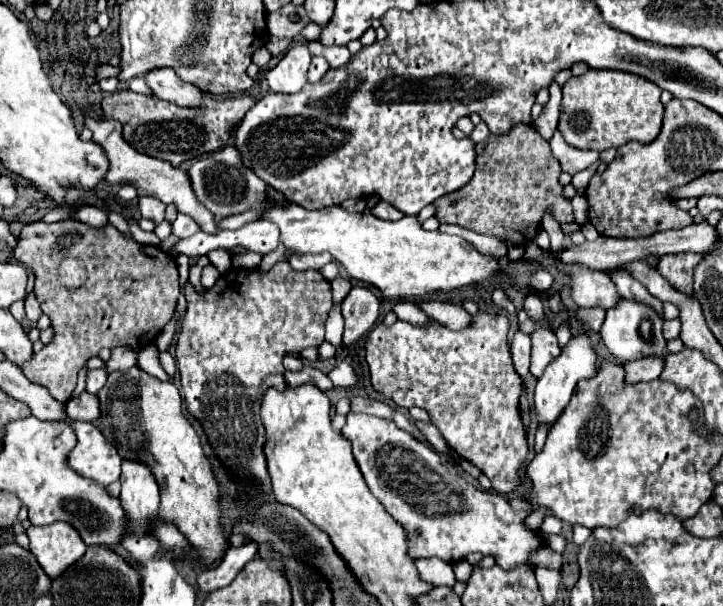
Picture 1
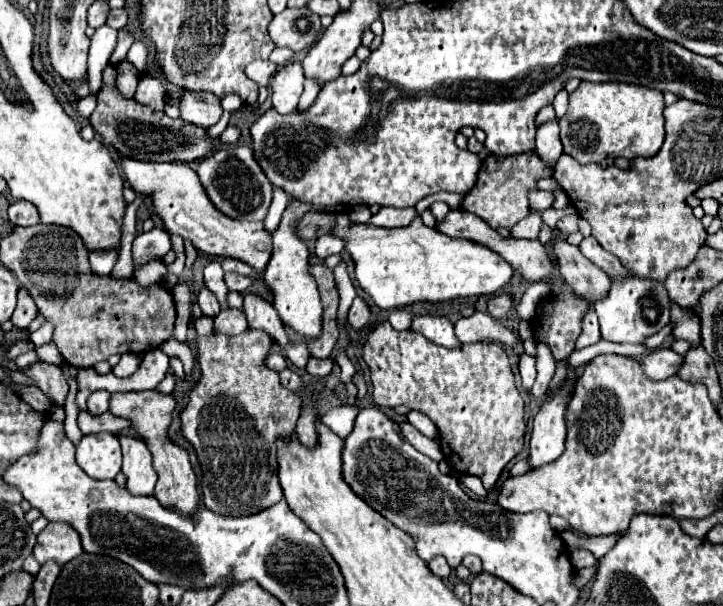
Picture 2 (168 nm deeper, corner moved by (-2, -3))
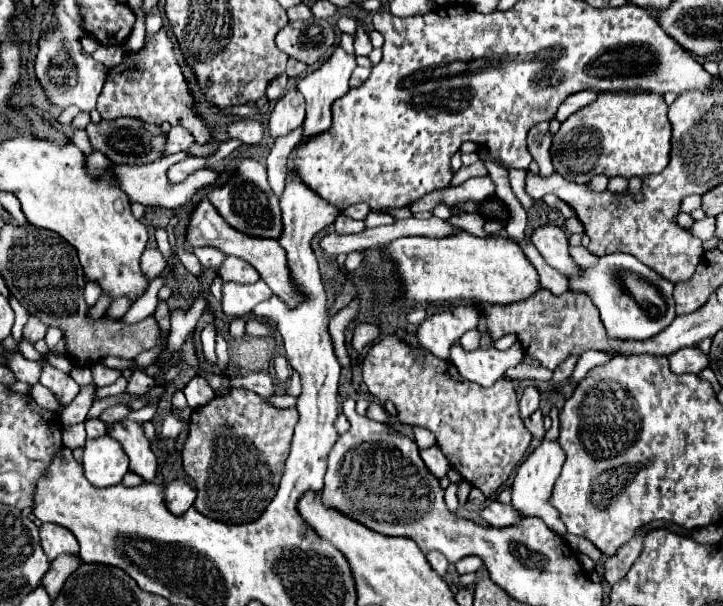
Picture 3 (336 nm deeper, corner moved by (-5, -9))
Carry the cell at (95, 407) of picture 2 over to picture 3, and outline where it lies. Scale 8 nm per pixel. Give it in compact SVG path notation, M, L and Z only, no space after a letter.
M99 418L85 420L85 428L87 428L87 438L99 438L99 436L107 434L107 426Z

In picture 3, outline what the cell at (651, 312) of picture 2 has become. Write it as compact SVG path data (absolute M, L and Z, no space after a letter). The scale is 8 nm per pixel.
M631 254L601 256L593 268L581 268L581 274L569 278L569 288L585 292L601 312L607 336L615 340L649 340L663 332L675 320L673 284L649 270Z

